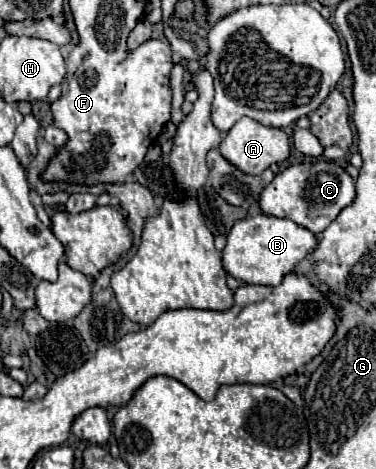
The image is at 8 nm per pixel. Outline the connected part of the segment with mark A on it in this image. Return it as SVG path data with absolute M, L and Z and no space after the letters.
M242 117L222 139L220 145L220 153L234 163L236 167L240 167L242 171L250 173L250 175L260 175L262 171L266 171L272 163L284 163L290 155L290 137L284 129L276 129L276 127L266 127L262 123L258 123L256 119L250 117Z

